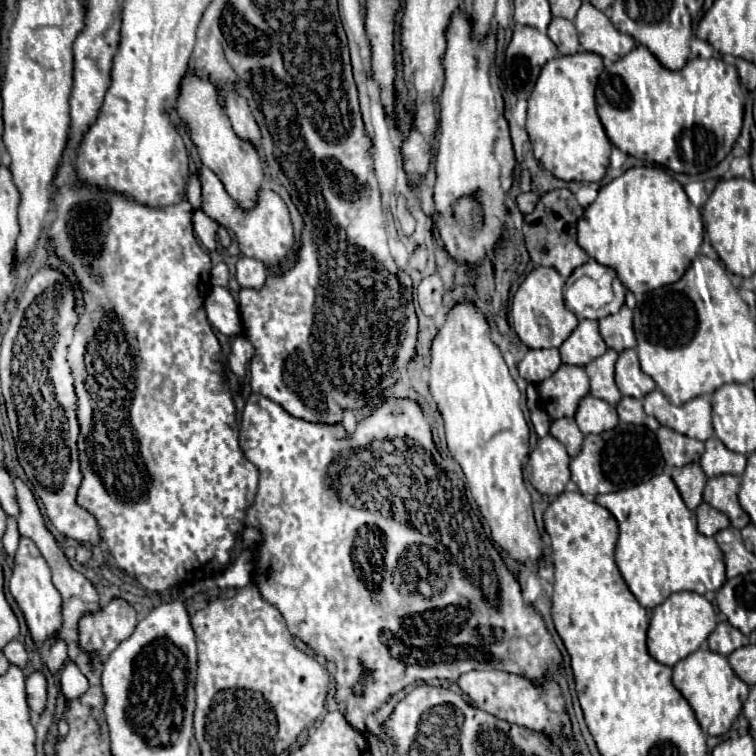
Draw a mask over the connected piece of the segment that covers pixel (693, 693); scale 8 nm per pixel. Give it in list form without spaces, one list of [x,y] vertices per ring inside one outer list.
[[[706,647],[694,651],[692,655],[688,655],[686,659],[682,659],[674,665],[672,683],[694,709],[702,731],[706,735],[714,735],[714,737],[724,735],[732,727],[732,723],[740,715],[742,703],[748,695],[748,685],[736,677],[732,667],[728,665],[728,659]]]

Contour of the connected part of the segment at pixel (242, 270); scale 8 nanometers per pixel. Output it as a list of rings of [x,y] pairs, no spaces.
[[[240,255],[238,263],[236,263],[236,269],[238,269],[238,283],[240,287],[252,287],[252,289],[260,289],[264,285],[264,279],[266,279],[266,265],[258,259],[250,259],[246,255]]]

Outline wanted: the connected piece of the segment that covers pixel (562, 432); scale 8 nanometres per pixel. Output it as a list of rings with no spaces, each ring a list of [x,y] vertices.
[[[562,417],[562,419],[552,421],[550,433],[552,433],[560,443],[564,443],[564,447],[566,447],[566,451],[568,451],[570,457],[578,455],[578,451],[582,449],[584,435],[582,435],[582,431],[578,429],[578,425],[576,425],[576,421],[574,421],[572,417]]]

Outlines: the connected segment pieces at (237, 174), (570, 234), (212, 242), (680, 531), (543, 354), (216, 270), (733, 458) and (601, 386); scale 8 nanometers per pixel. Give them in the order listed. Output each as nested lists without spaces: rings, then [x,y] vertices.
[[[186,73],[180,81],[180,93],[176,99],[176,113],[186,123],[190,131],[190,139],[194,141],[200,161],[212,169],[220,181],[224,183],[226,191],[246,209],[256,203],[256,193],[264,185],[262,173],[262,159],[256,147],[250,147],[246,139],[238,139],[234,129],[230,127],[230,119],[226,119],[226,111],[218,99],[218,87],[202,75]]]
[[[568,189],[548,191],[540,197],[536,209],[524,217],[524,239],[534,267],[552,267],[568,279],[576,267],[588,261],[586,251],[576,243],[576,223],[582,213],[584,209]]]
[[[202,209],[194,211],[194,231],[200,237],[200,241],[204,243],[206,249],[214,249],[216,247],[216,231],[218,231],[218,223],[214,223],[214,219],[210,219]]]
[[[660,473],[654,479],[640,483],[630,489],[598,495],[596,503],[606,507],[618,521],[619,535],[616,545],[616,565],[628,589],[638,599],[638,603],[646,609],[654,609],[660,603],[664,603],[672,593],[678,591],[692,591],[698,595],[704,595],[706,591],[718,591],[722,583],[726,581],[726,569],[724,569],[724,555],[718,547],[718,543],[712,537],[704,537],[696,529],[696,515],[684,505],[674,481]]]
[[[530,349],[520,361],[520,377],[528,383],[542,383],[562,365],[558,349]]]
[[[221,262],[212,268],[210,272],[210,283],[214,286],[227,286],[229,282],[229,269],[225,263]]]
[[[710,437],[706,441],[706,451],[700,459],[700,467],[708,477],[718,477],[718,475],[742,475],[746,467],[746,457],[740,453],[734,453],[722,445],[720,439]]]
[[[608,349],[602,357],[588,363],[584,369],[590,377],[590,395],[610,403],[618,405],[618,399],[622,397],[616,383],[614,383],[614,363],[618,359],[618,353],[614,349]]]

